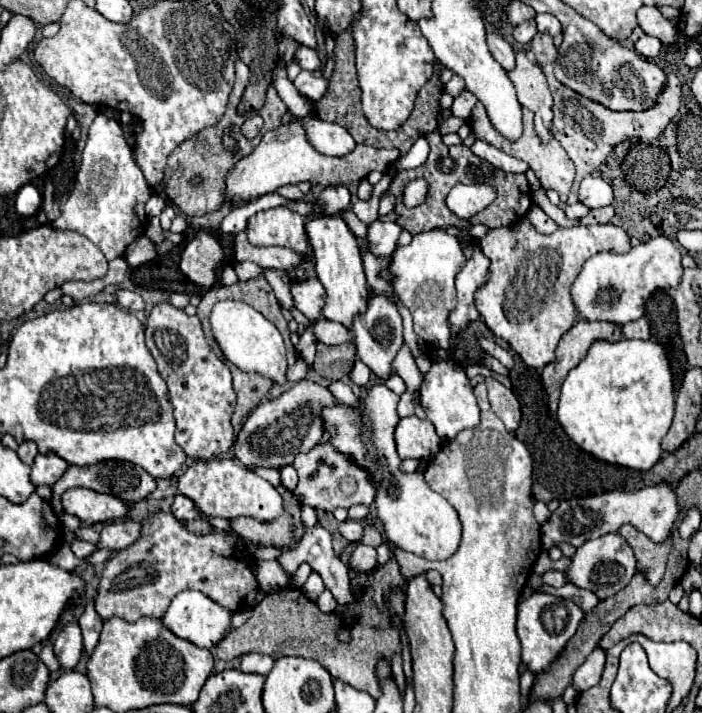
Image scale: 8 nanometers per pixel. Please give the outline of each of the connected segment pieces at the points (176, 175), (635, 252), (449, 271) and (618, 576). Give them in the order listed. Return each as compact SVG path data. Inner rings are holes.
M235 61L235 85L231 89L231 103L227 103L227 111L221 117L221 121L215 127L207 127L203 131L199 131L195 137L183 141L167 159L167 167L165 167L165 197L171 199L173 205L177 205L181 209L181 213L185 213L187 217L195 217L195 215L205 215L205 213L213 213L223 205L223 189L225 189L225 175L227 171L243 157L247 157L255 145L259 143L257 139L245 139L239 133L241 123L245 121L245 117L237 115L237 105L239 99L245 91L245 85L249 81L249 67L243 61ZM225 131L233 133L233 139L239 147L239 151L229 151L223 143L221 143L221 135ZM199 177L199 185L193 185L193 179Z
M659 235L627 253L595 253L589 257L571 285L571 299L583 321L609 321L619 327L645 315L647 297L658 289L674 288L683 277L681 253L671 239ZM657 265L657 267L655 267Z
M441 229L419 233L407 247L397 247L389 259L391 285L401 303L411 311L415 333L437 349L449 349L449 313L455 309L455 275L465 265L461 243Z
M607 533L599 539L591 539L583 543L571 557L565 575L567 575L567 583L573 583L579 589L593 591L599 599L609 599L611 595L625 589L631 577L635 575L635 555L619 533Z

